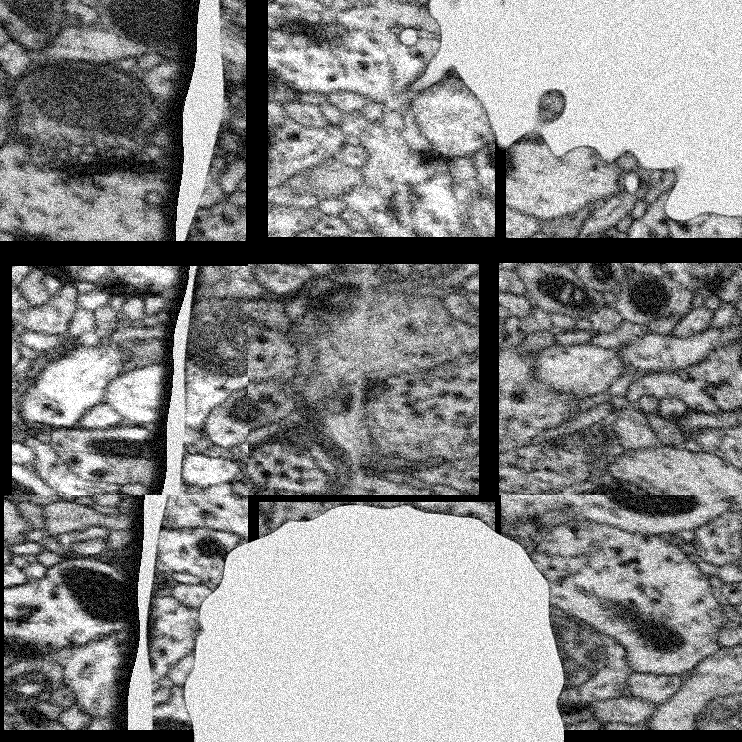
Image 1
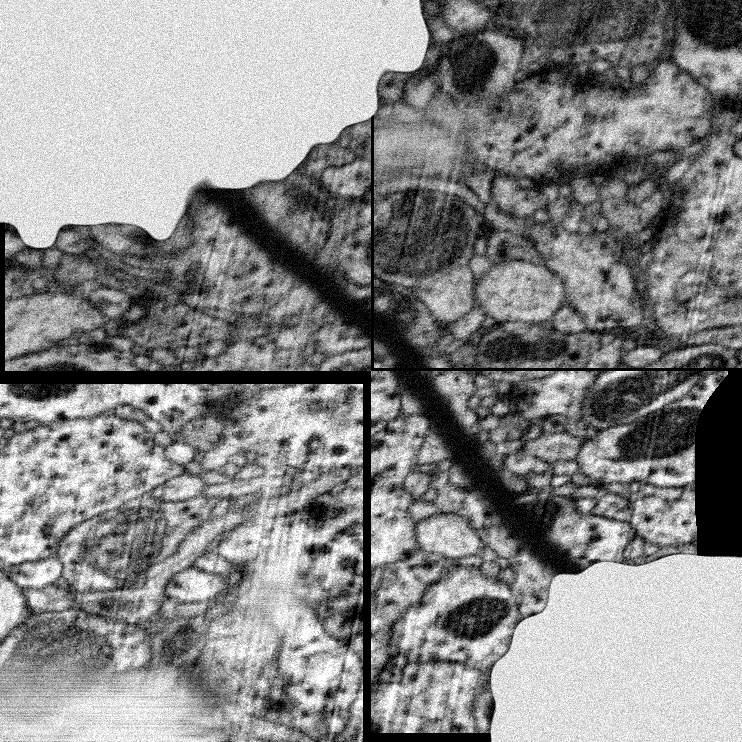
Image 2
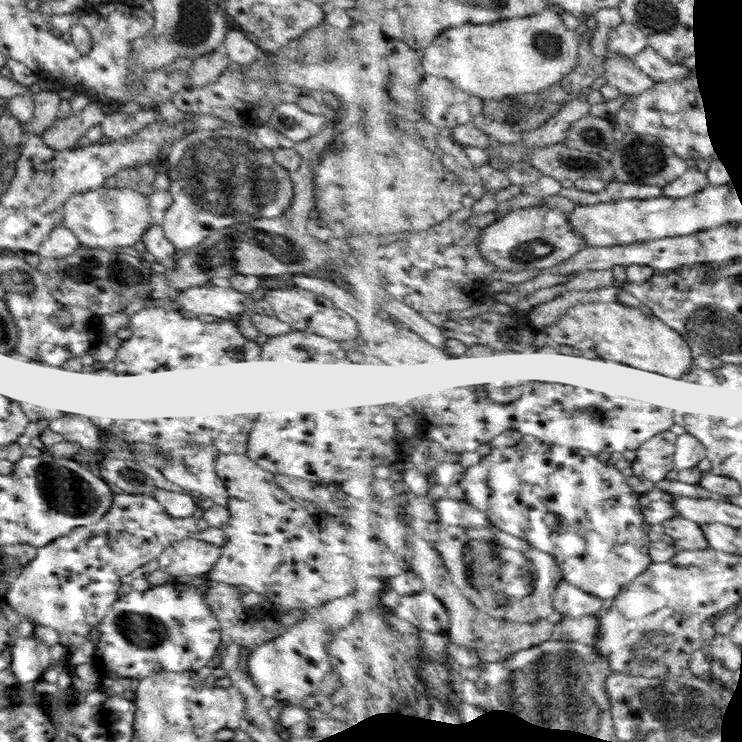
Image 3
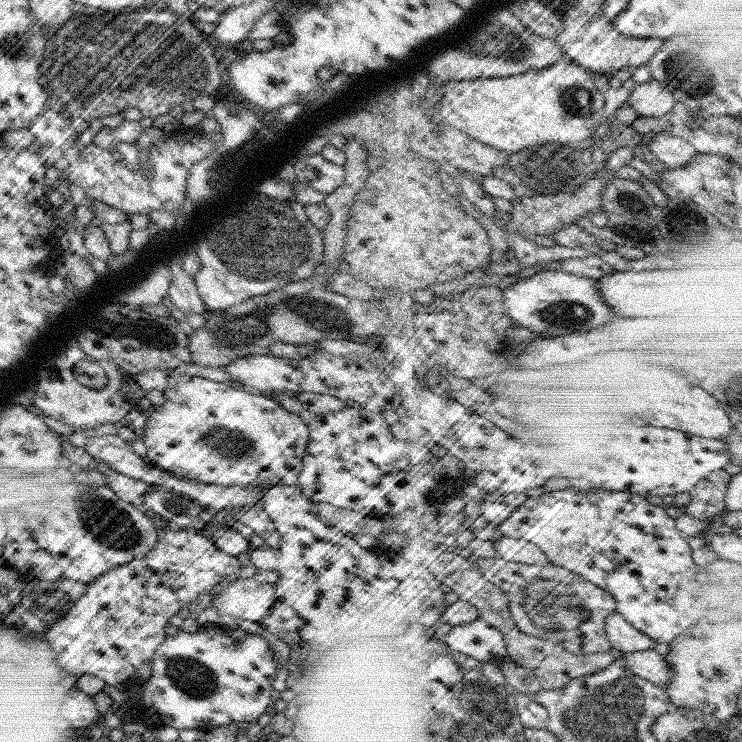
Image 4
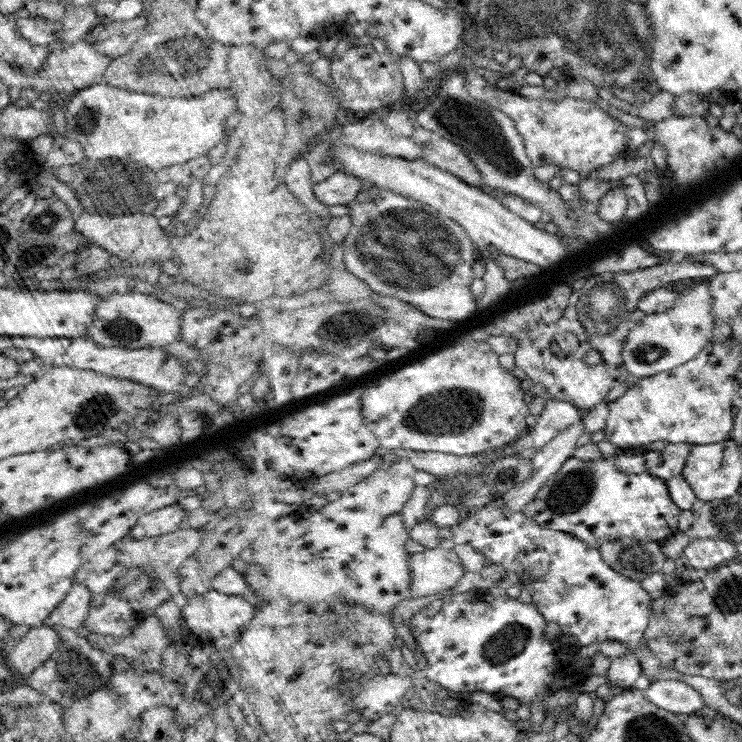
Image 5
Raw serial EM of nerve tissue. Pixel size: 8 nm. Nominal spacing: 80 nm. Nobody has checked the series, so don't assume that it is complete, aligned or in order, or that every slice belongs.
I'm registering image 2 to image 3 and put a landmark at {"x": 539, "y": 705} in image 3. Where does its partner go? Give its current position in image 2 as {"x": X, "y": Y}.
{"x": 65, "y": 669}

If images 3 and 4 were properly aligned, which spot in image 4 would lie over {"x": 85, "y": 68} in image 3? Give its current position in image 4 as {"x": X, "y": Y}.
{"x": 153, "y": 198}

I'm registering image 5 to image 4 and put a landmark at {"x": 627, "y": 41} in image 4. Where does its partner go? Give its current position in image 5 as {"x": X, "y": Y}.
{"x": 25, "y": 66}

